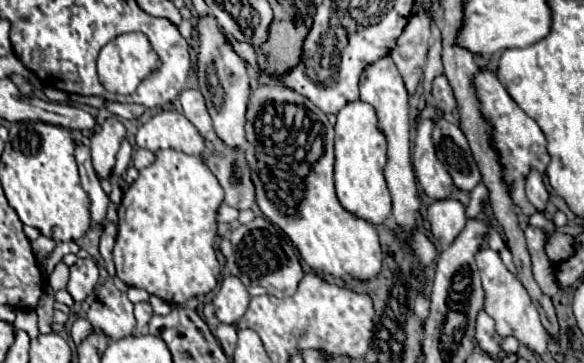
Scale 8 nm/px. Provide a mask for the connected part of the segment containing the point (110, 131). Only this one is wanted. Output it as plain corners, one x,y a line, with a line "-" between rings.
106,119
100,127
100,133
94,133
90,139
90,149
92,149
92,165
96,169
98,179
108,179
114,163
116,163
116,153
126,137
126,129
118,119

